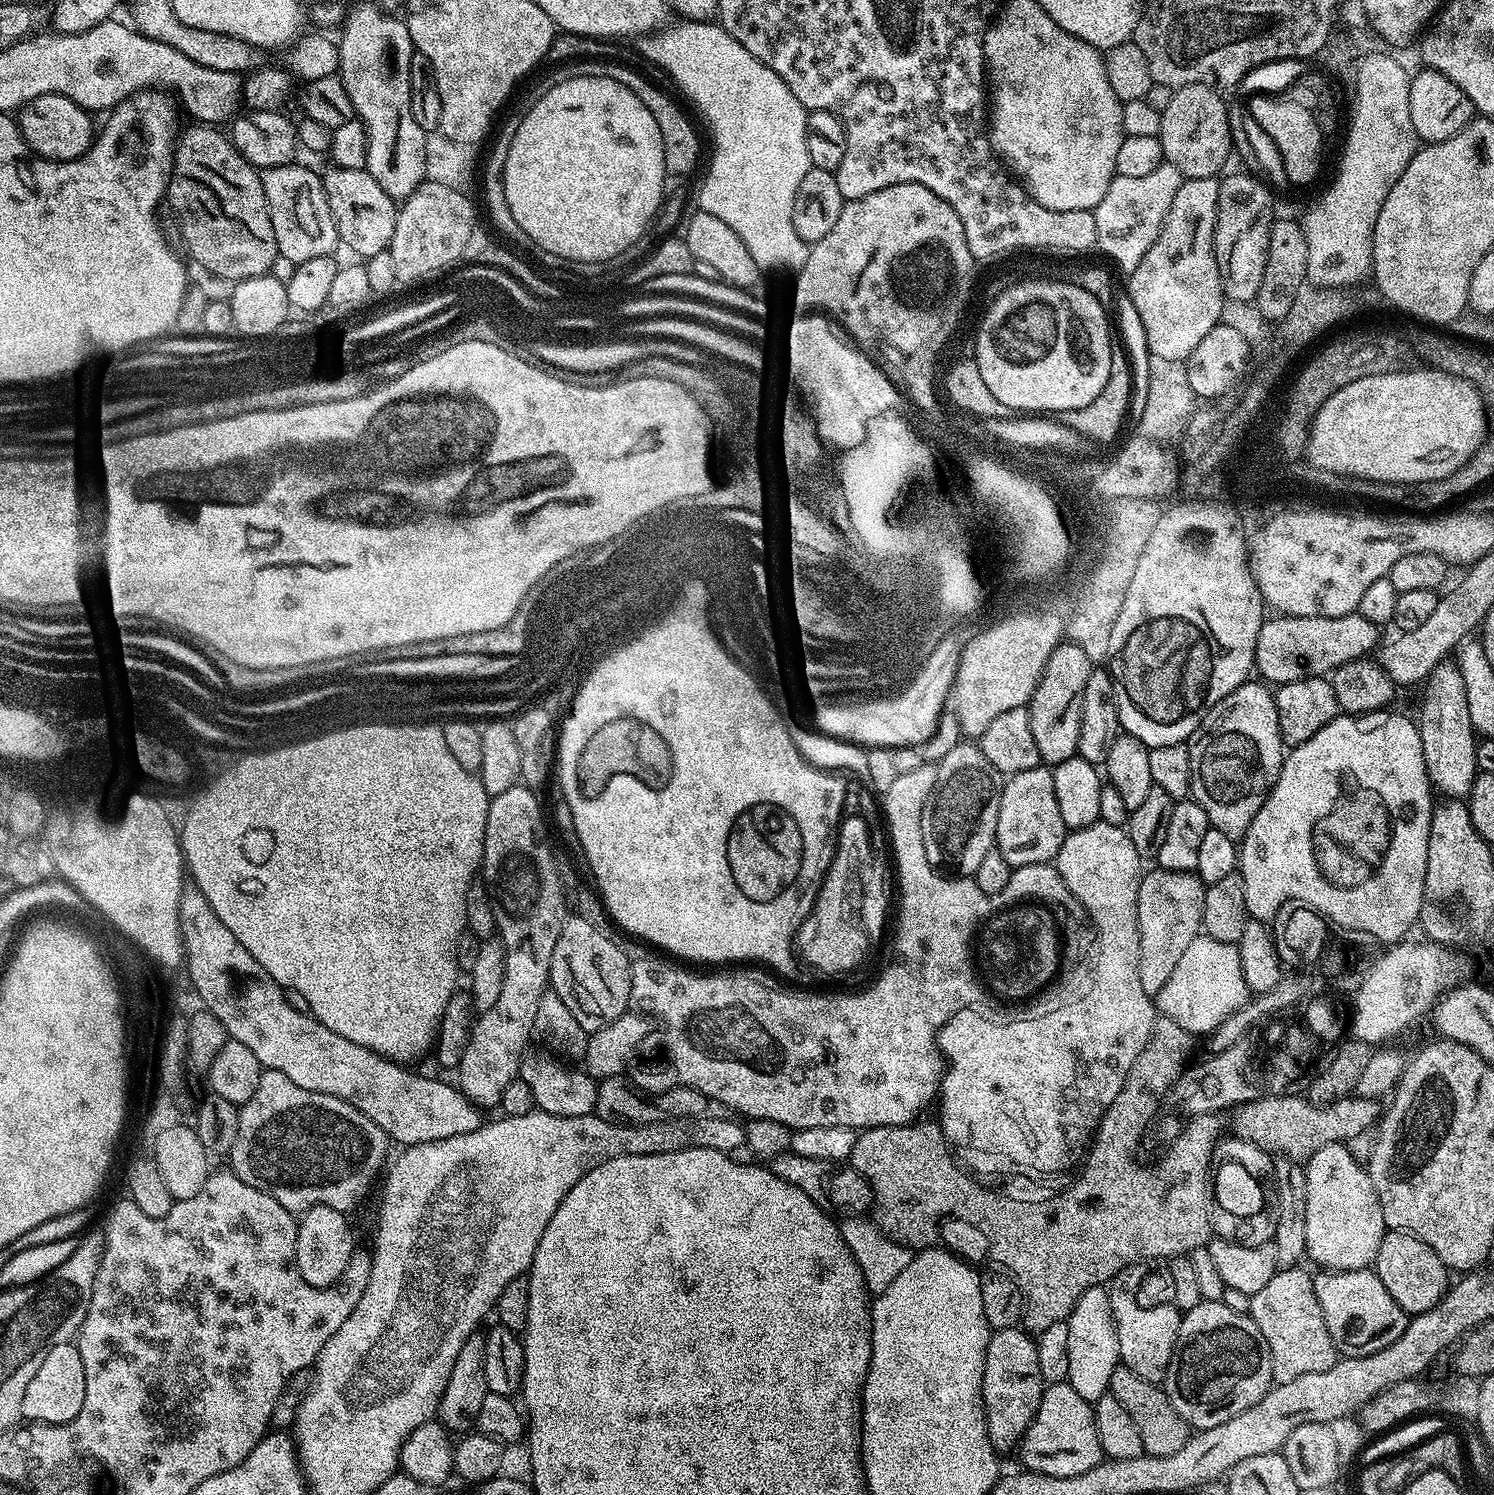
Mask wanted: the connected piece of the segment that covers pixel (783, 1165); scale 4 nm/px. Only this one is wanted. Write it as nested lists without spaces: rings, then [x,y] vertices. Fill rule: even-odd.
[[[791,1150],[783,1152],[770,1161],[772,1173],[782,1182],[790,1182],[790,1186],[798,1186],[802,1194],[814,1201],[823,1212],[836,1218],[854,1217],[865,1215],[868,1208],[873,1207],[872,1187],[868,1180],[856,1168],[844,1162],[835,1160],[819,1160],[818,1158],[806,1158],[802,1154]]]

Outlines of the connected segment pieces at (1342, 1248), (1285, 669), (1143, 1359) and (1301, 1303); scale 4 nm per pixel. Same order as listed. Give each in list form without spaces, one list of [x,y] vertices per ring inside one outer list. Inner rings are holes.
[[[1347,1143],[1327,1144],[1322,1146],[1314,1155],[1306,1160],[1306,1256],[1310,1261],[1320,1264],[1321,1269],[1334,1272],[1358,1272],[1375,1265],[1378,1246],[1382,1246],[1382,1238],[1385,1234],[1384,1219],[1382,1218],[1382,1206],[1378,1202],[1378,1194],[1374,1190],[1372,1180],[1368,1176],[1368,1169],[1365,1165],[1358,1163],[1348,1149]]]
[[[1276,614],[1265,619],[1264,624],[1258,630],[1256,639],[1256,663],[1254,665],[1257,673],[1261,672],[1263,679],[1269,685],[1279,686],[1289,684],[1295,680],[1304,680],[1308,676],[1327,677],[1338,666],[1342,666],[1350,660],[1365,657],[1368,652],[1377,647],[1381,639],[1381,629],[1375,624],[1366,622],[1358,614],[1350,616],[1290,616],[1287,614]]]
[[[1144,1262],[1126,1266],[1121,1272],[1114,1274],[1114,1278],[1108,1281],[1106,1287],[1114,1326],[1118,1334],[1121,1365],[1138,1374],[1138,1378],[1146,1378],[1146,1382],[1163,1385],[1166,1370],[1170,1366],[1170,1358],[1174,1354],[1174,1346],[1178,1342],[1182,1313],[1171,1302],[1140,1304],[1140,1283],[1143,1282],[1148,1268],[1149,1265]]]
[[[1304,1266],[1280,1268],[1274,1278],[1270,1278],[1270,1282],[1258,1290],[1258,1294],[1251,1296],[1248,1312],[1258,1330],[1262,1330],[1262,1338],[1266,1338],[1272,1378],[1277,1384],[1290,1382],[1302,1374],[1330,1370],[1330,1366],[1334,1366],[1338,1359],[1330,1330],[1326,1330],[1322,1306],[1318,1306],[1318,1298],[1314,1294],[1312,1277],[1313,1273],[1307,1272]]]

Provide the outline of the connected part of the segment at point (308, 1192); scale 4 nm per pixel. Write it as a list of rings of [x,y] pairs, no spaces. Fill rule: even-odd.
[[[265,1068],[261,1071],[253,1096],[244,1104],[239,1105],[239,1110],[238,1138],[234,1138],[232,1151],[226,1157],[227,1163],[232,1163],[229,1164],[230,1170],[238,1178],[242,1178],[242,1182],[246,1182],[246,1186],[254,1186],[258,1190],[270,1194],[270,1198],[274,1198],[274,1202],[278,1202],[287,1212],[293,1214],[302,1214],[319,1204],[330,1206],[330,1210],[338,1210],[345,1214],[351,1213],[351,1208],[363,1198],[372,1178],[379,1172],[380,1166],[388,1154],[388,1147],[390,1147],[388,1135],[377,1124],[370,1122],[370,1118],[366,1118],[366,1114],[359,1112],[350,1102],[346,1102],[342,1098],[334,1098],[330,1094],[318,1094],[314,1090],[302,1090],[302,1086],[290,1082],[290,1078],[286,1078],[286,1074],[282,1074],[278,1070]]]

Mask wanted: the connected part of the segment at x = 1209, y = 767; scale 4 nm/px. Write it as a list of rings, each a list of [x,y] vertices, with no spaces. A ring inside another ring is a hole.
[[[1264,682],[1252,683],[1242,683],[1226,698],[1222,698],[1222,702],[1218,702],[1206,713],[1204,721],[1186,741],[1192,771],[1191,799],[1198,801],[1202,810],[1206,810],[1206,818],[1211,827],[1222,830],[1226,838],[1237,842],[1244,839],[1250,822],[1254,822],[1258,810],[1278,782],[1286,755],[1286,745],[1278,726],[1278,706],[1273,689]]]

